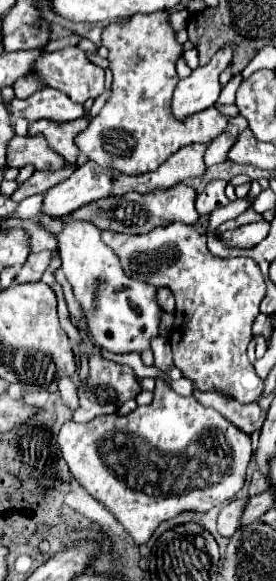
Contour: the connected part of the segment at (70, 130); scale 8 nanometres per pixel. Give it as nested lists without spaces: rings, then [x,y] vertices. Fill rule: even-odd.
[[[85,117],[75,119],[75,121],[67,121],[67,123],[55,123],[55,121],[49,121],[49,119],[39,119],[39,121],[29,125],[27,135],[41,135],[43,133],[43,137],[51,145],[51,149],[55,149],[55,153],[65,157],[67,163],[75,163],[79,149],[73,143],[73,139],[87,125],[89,125],[89,119],[85,119]]]

